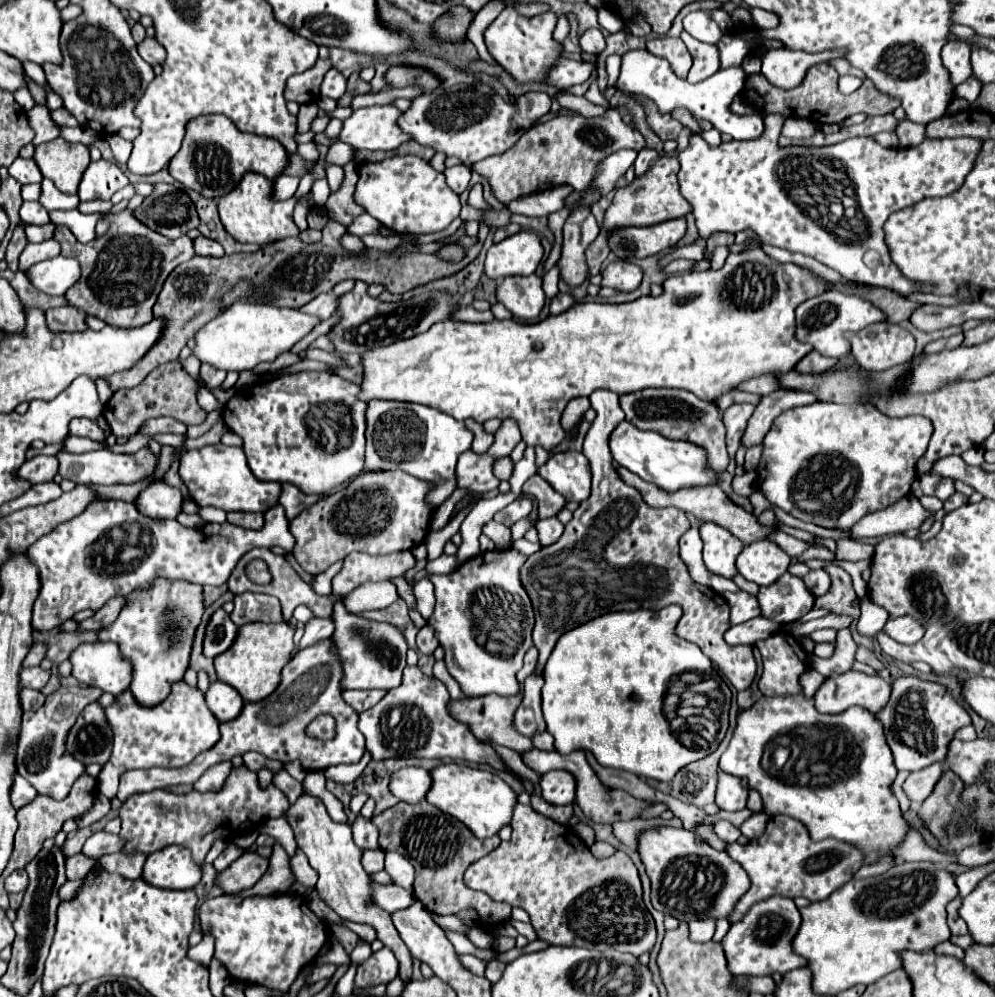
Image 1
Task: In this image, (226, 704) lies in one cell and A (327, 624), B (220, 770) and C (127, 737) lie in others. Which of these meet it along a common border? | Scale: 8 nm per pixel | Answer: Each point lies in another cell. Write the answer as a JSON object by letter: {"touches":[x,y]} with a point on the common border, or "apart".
{"A":"apart","B":"apart","C":{"touches":[210,710]}}

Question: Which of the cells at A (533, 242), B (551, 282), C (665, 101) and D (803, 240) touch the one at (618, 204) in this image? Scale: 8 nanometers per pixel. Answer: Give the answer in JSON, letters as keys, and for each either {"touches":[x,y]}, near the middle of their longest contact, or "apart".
{"A":"apart","B":"apart","C":"apart","D":{"touches":[679,186]}}

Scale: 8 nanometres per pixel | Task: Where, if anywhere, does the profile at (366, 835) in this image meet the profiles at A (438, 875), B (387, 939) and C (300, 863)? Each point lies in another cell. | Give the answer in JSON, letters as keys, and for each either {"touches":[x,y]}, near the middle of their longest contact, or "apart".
{"A":{"touches":[378,833]},"B":{"touches":[353,839]},"C":"apart"}

